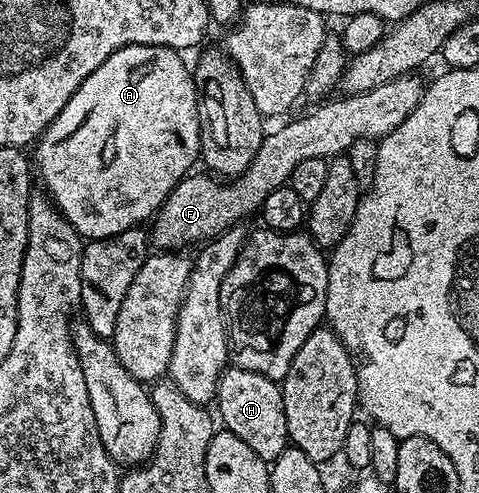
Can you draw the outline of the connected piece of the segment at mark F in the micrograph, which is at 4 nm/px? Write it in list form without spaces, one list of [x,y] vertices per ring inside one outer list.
[[[417,74],[400,76],[391,82],[383,82],[383,86],[375,86],[375,90],[354,96],[342,95],[341,100],[329,98],[318,103],[302,120],[293,120],[266,134],[259,152],[251,158],[251,166],[247,166],[241,176],[226,180],[209,174],[183,177],[155,213],[153,232],[151,228],[152,247],[157,250],[181,250],[186,247],[184,244],[192,240],[211,240],[233,224],[244,221],[248,212],[256,213],[271,190],[286,187],[291,170],[295,170],[299,162],[304,162],[306,158],[328,161],[332,157],[346,155],[359,139],[377,142],[391,134],[391,130],[395,130],[395,126],[399,126],[399,122],[403,122],[415,106],[419,106],[426,90],[419,77]]]

